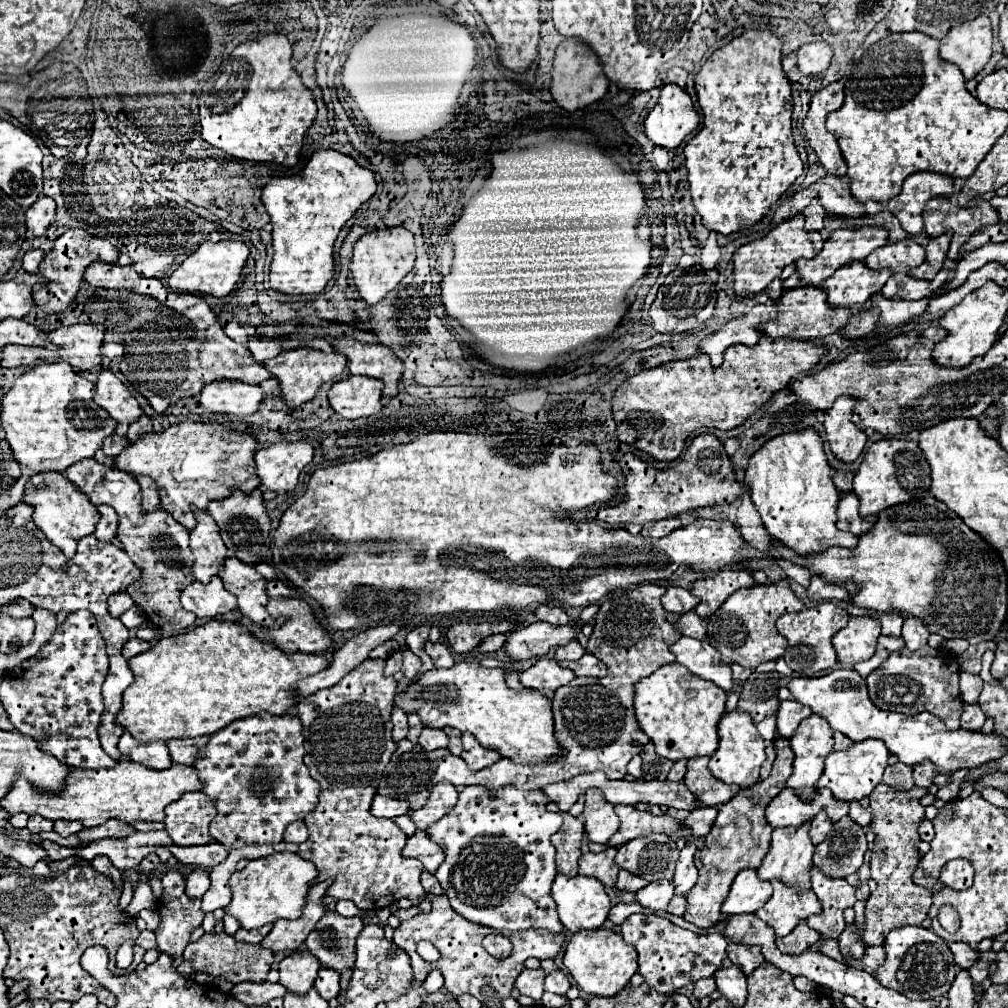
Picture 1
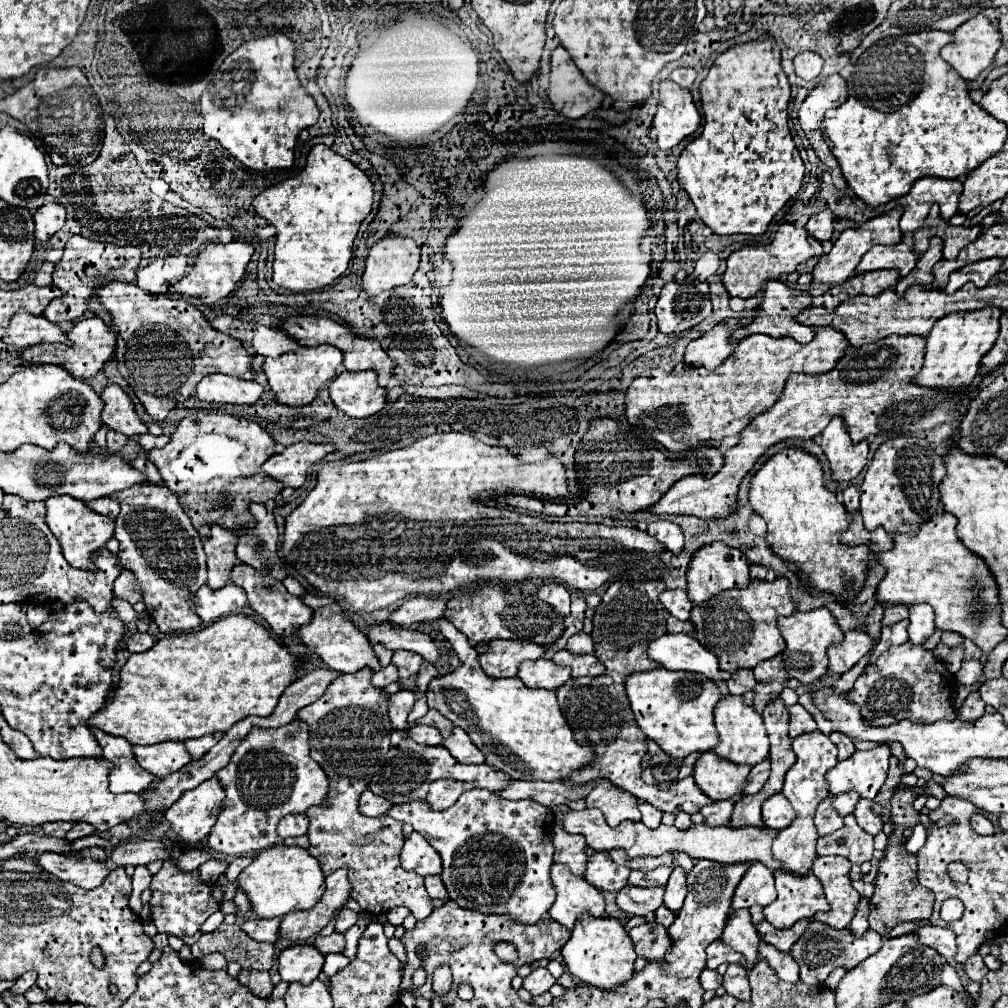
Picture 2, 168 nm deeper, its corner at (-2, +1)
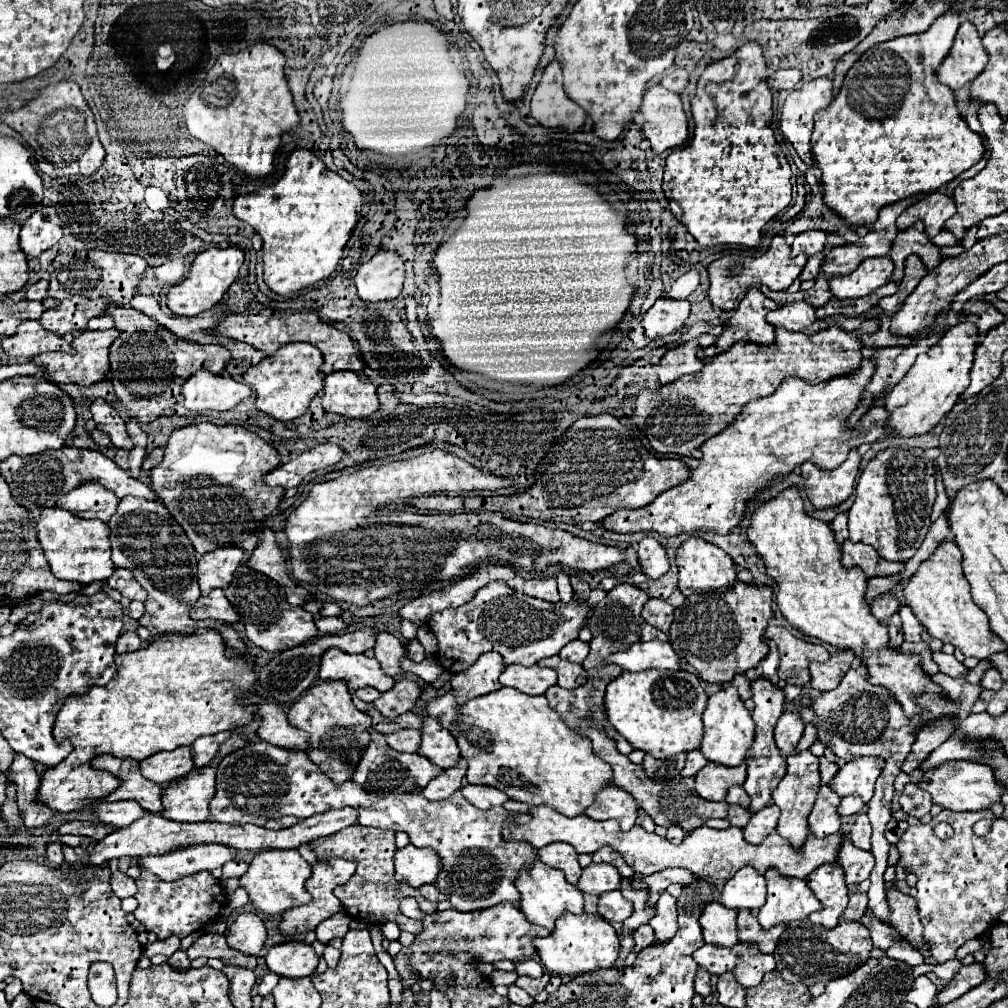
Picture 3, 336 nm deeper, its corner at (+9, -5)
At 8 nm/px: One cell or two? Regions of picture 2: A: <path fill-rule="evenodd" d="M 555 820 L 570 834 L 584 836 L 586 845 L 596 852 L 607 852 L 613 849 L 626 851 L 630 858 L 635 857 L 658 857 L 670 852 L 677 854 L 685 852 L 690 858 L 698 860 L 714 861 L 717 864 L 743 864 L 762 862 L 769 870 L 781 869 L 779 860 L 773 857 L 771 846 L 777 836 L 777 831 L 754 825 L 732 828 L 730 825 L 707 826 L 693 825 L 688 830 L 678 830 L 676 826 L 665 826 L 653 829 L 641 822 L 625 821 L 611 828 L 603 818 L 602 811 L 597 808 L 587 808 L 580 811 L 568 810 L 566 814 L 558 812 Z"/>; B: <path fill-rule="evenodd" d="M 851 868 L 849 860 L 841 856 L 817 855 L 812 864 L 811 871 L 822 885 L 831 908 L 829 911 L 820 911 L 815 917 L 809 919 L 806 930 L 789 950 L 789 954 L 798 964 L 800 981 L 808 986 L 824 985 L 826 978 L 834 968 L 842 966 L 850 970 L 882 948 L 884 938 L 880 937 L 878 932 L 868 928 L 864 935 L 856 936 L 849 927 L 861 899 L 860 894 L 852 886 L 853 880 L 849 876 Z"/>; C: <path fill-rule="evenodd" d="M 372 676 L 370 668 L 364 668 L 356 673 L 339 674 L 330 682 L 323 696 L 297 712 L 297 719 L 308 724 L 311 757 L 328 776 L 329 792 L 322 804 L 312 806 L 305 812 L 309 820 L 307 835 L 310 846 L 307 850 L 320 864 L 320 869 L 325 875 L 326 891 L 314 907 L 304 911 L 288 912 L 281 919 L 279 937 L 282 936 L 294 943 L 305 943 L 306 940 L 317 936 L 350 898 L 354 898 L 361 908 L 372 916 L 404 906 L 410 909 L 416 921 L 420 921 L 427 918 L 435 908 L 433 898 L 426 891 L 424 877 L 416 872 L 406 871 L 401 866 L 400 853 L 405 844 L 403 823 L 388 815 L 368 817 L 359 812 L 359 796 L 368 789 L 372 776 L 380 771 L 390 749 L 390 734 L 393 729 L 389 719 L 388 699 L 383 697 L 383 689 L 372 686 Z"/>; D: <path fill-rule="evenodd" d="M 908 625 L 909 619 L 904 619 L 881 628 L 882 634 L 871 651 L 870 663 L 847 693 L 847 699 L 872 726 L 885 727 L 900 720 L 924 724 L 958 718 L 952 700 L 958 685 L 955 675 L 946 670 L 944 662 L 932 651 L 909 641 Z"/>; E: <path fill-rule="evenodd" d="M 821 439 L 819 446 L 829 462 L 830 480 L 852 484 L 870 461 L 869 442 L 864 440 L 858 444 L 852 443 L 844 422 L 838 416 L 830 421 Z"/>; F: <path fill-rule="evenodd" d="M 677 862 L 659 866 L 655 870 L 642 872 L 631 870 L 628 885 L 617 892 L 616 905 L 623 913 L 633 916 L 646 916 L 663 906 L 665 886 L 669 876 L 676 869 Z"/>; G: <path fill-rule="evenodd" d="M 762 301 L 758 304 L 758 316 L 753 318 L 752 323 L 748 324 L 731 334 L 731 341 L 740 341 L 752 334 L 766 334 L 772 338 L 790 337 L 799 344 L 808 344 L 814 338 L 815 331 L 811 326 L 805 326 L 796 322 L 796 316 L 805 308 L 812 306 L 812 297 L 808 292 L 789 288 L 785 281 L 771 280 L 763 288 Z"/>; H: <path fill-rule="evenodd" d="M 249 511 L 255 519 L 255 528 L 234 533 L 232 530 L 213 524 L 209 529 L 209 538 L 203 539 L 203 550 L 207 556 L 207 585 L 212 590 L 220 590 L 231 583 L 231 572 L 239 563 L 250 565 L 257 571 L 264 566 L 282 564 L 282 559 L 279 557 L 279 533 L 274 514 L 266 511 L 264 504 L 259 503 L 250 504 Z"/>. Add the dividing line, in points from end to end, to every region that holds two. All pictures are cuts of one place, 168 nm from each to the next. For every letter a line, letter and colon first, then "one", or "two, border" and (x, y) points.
A: one
B: two, border (815, 916), (831, 927), (837, 929), (848, 927)
C: two, border (325, 875), (344, 866), (347, 869), (346, 875), (350, 884), (351, 897)
D: two, border (909, 641), (890, 645), (870, 663)
E: one
F: two, border (628, 885), (662, 885), (664, 887)
G: one
H: two, border (237, 533), (235, 555), (239, 562)

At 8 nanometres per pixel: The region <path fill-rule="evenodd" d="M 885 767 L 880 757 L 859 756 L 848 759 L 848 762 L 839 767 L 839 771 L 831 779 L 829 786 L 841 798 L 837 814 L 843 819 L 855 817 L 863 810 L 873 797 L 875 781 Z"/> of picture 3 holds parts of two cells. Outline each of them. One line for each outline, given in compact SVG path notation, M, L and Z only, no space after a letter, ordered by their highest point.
M859 756L848 759L848 762L839 767L839 771L831 779L829 786L842 799L849 795L858 795L864 804L873 797L875 781L885 767L880 757Z
M858 795L845 796L839 803L837 814L843 819L847 819L846 816L850 816L849 819L852 819L863 810L865 805L862 798L858 797Z

